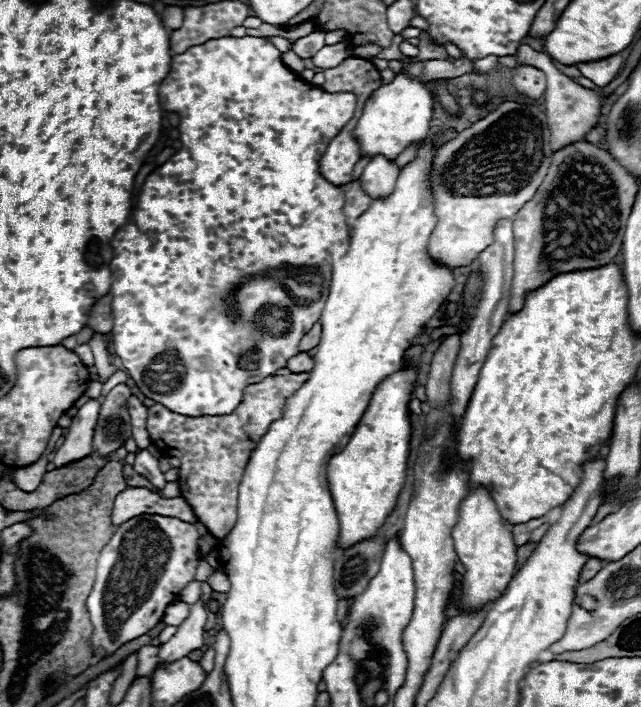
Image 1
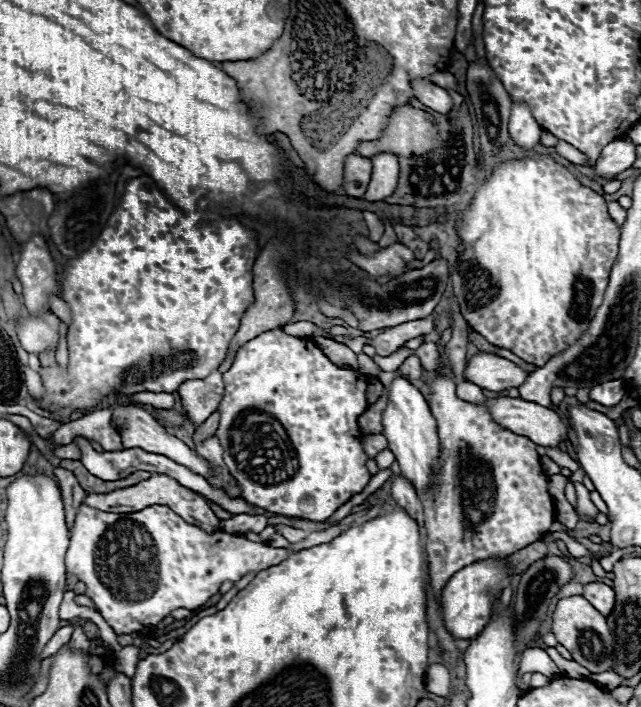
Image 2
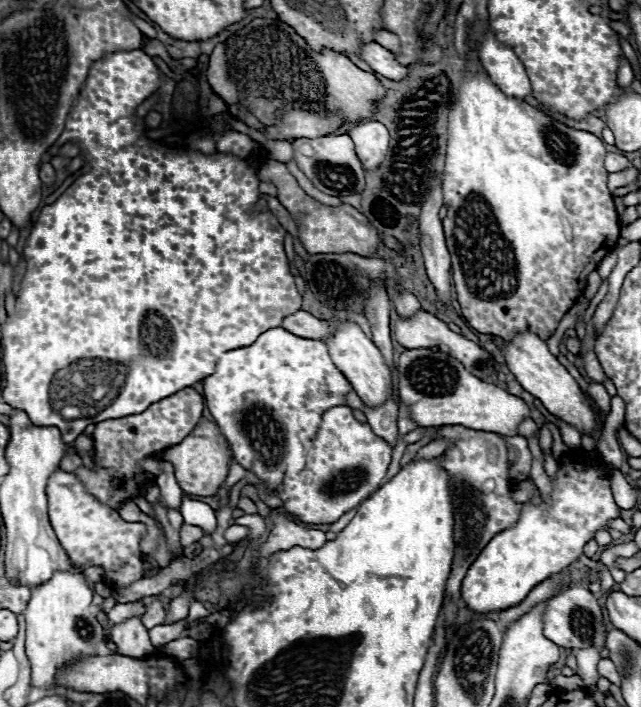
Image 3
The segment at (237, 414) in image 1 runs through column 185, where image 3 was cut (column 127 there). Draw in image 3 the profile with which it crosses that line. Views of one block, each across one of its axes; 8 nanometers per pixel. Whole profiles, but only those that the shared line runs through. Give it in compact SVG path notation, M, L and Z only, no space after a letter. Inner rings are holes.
M184 388L156 404L150 404L140 414L130 414L124 418L104 420L96 424L94 430L94 470L80 468L74 474L84 482L86 490L96 496L102 504L110 508L118 508L124 500L130 500L138 492L144 490L148 484L144 478L142 468L138 466L138 460L152 456L158 450L164 450L168 446L180 444L186 436L192 434L196 424L202 418L204 410L204 398L194 388Z

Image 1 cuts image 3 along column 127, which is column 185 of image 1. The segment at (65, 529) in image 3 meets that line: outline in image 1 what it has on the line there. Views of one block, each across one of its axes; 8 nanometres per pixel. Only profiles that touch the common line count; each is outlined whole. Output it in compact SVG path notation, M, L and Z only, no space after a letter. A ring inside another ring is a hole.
M140 514L116 528L100 552L96 580L86 600L94 628L90 638L94 656L112 656L122 644L146 634L162 620L164 610L194 580L196 566L202 560L198 540L196 524L160 514Z

